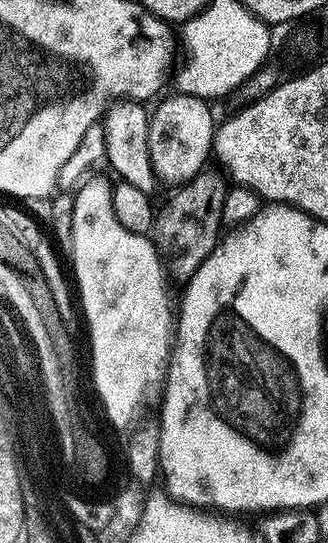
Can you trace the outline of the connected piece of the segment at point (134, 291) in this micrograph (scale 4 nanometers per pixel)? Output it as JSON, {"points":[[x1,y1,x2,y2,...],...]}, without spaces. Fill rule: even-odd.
{"points":[[85,178,74,195,70,270,80,274,92,322,86,335,92,338,92,383,96,386,96,395,108,414,109,424,128,424,141,410,141,403,156,392,160,374,168,370,174,350,174,299,172,303,168,296,168,283,164,280,166,267,155,242,148,235,130,233,130,229,114,217,113,184,92,178]]}

